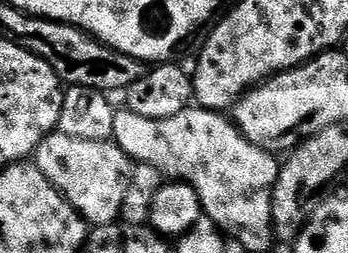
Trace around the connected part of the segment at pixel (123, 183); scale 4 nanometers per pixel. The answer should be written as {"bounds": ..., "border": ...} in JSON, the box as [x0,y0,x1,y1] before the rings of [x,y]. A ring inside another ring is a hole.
{"bounds":[32,133,132,227],"border":[[[61,133],[46,135],[32,156],[48,181],[65,197],[78,214],[94,227],[106,227],[122,214],[124,193],[128,193],[132,160],[111,141],[80,141]]]}

